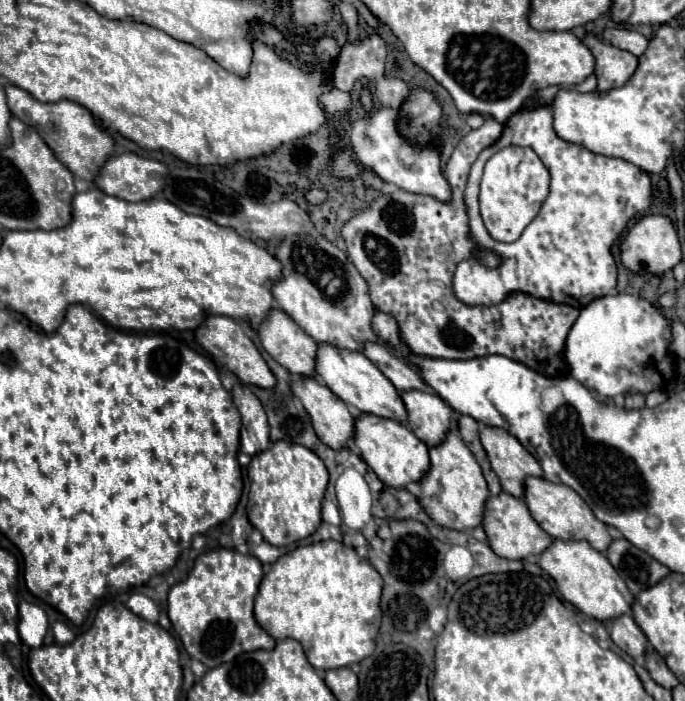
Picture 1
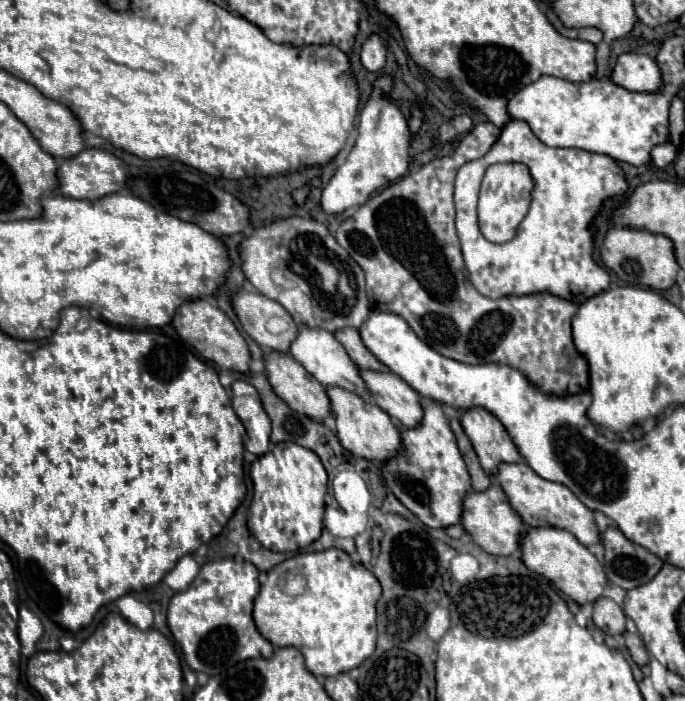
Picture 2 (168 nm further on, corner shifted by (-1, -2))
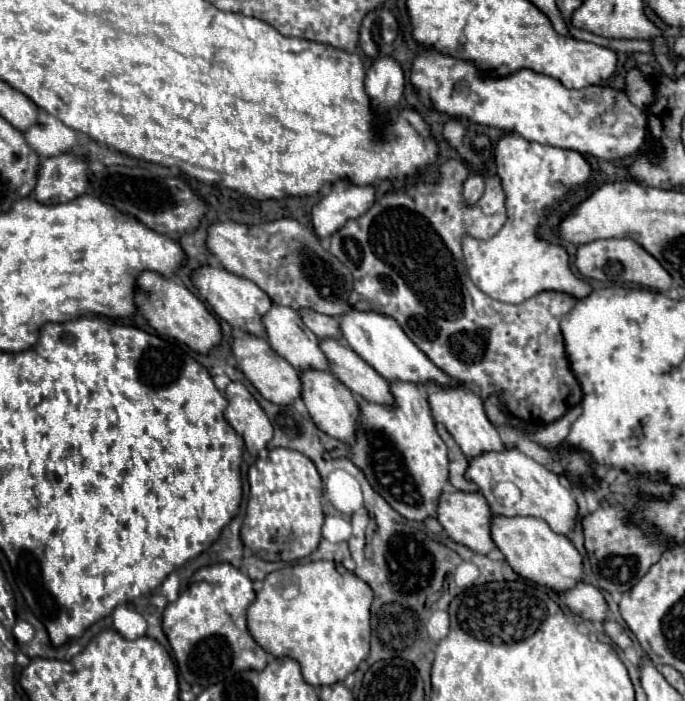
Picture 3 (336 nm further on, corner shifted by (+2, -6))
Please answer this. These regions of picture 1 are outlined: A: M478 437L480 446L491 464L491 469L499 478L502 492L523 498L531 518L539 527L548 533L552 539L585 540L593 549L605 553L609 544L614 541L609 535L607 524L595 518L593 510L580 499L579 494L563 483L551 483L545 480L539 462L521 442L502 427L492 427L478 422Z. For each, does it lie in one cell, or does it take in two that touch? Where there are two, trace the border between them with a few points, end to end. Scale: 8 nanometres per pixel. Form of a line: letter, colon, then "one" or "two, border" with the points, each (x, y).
A: two, border (541, 476), (530, 475), (523, 481), (523, 497)

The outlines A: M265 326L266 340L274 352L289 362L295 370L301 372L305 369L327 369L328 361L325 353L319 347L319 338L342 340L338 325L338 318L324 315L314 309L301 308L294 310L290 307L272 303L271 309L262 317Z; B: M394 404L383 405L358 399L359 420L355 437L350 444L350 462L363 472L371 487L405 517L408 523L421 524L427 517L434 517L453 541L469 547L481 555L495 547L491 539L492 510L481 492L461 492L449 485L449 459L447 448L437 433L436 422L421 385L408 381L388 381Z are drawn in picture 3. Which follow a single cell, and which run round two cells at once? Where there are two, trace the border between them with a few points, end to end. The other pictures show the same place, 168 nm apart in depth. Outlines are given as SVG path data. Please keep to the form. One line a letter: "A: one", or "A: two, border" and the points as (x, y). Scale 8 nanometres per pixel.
A: two, border (298, 310), (297, 314), (302, 322), (318, 338)
B: two, border (448, 485), (442, 489), (438, 496), (435, 510), (436, 517)

